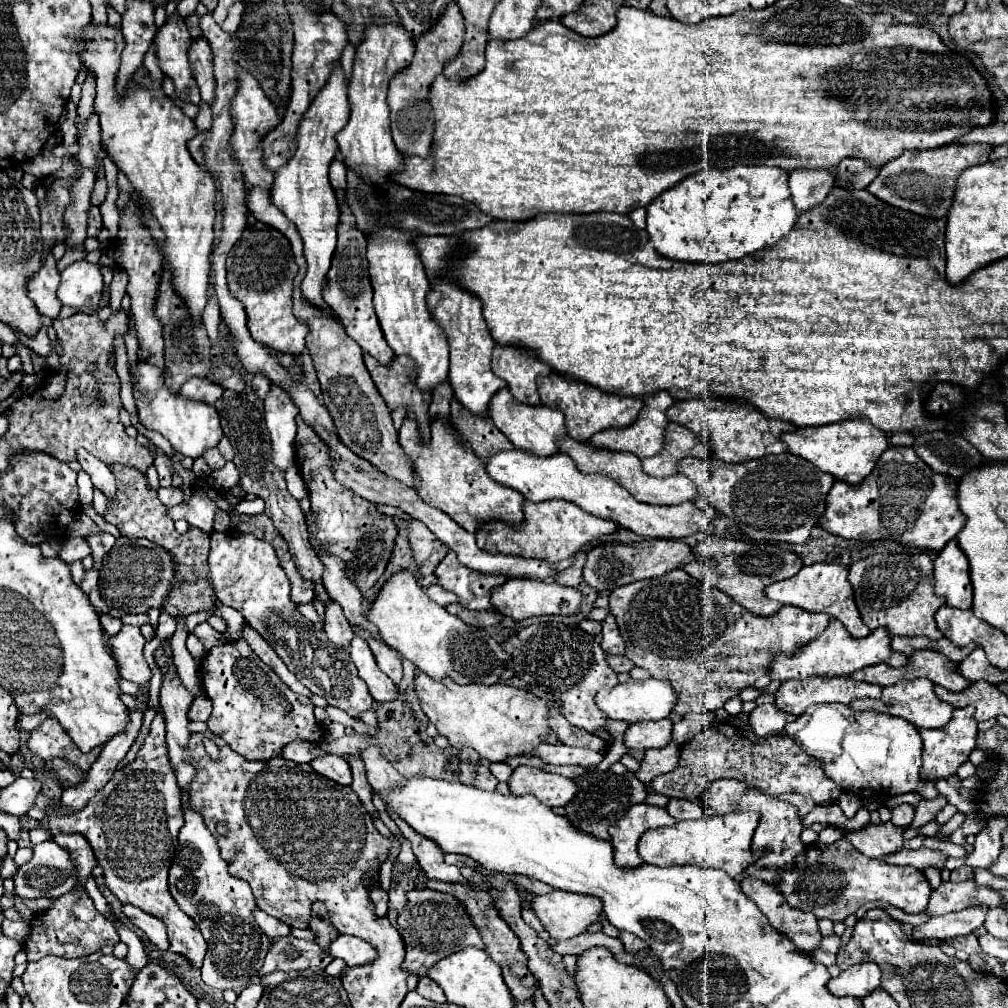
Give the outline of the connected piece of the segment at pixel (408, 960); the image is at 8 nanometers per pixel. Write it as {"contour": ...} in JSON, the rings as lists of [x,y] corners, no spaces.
{"contour":[[[413,889],[407,895],[407,899],[409,903],[405,911],[399,913],[397,917],[397,923],[401,927],[401,937],[405,941],[405,951],[407,951],[405,961],[403,961],[403,967],[407,971],[425,975],[433,963],[455,953],[459,947],[473,945],[473,947],[483,949],[483,941],[477,929],[473,927],[467,911],[463,909],[463,905],[457,899],[451,899],[449,895],[431,891],[431,889],[419,889],[419,891]]]}

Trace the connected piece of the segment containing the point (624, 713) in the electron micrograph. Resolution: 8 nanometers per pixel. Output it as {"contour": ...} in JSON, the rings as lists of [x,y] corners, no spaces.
{"contour":[[[629,679],[627,683],[619,683],[613,689],[603,689],[595,697],[597,707],[609,717],[609,719],[621,719],[625,723],[637,723],[637,721],[657,721],[669,717],[671,709],[677,703],[677,691],[673,689],[671,681],[659,681],[659,679],[645,679],[635,681]]]}

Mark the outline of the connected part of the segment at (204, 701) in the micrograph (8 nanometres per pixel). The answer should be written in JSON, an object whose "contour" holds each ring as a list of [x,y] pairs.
{"contour":[[[205,695],[195,697],[195,701],[189,709],[189,719],[191,721],[207,721],[209,713],[211,713],[211,701]]]}

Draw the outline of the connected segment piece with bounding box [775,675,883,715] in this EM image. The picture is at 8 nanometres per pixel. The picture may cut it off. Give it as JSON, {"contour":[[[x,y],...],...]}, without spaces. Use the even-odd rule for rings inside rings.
{"contour":[[[813,675],[807,681],[785,681],[775,693],[775,705],[785,713],[803,715],[815,703],[851,703],[855,697],[879,697],[881,691],[873,683],[855,683],[851,675],[833,675],[831,679]]]}

